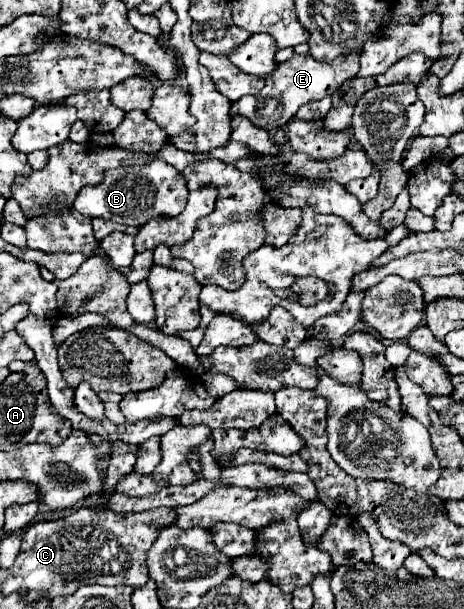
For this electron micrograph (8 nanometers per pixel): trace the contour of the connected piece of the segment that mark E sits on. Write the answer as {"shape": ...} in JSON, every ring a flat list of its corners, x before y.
{"shape":[[352,52,344,58,336,58,334,62,318,62,310,54,294,54,290,60,276,66,276,74,272,74,272,78,266,78,266,84,258,94,244,96,238,102,234,102,230,108,230,116,244,116,244,118,260,116,268,120,272,130,284,128,288,120,296,116,302,104,312,100,322,100,324,96,336,92,336,88,340,88,344,80,354,78,358,74,358,58,360,54]]}

